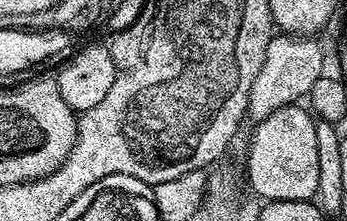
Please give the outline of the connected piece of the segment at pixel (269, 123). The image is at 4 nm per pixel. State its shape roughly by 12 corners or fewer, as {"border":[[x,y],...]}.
{"border":[[298,103],[254,125],[247,180],[264,201],[311,200],[316,117]]}

